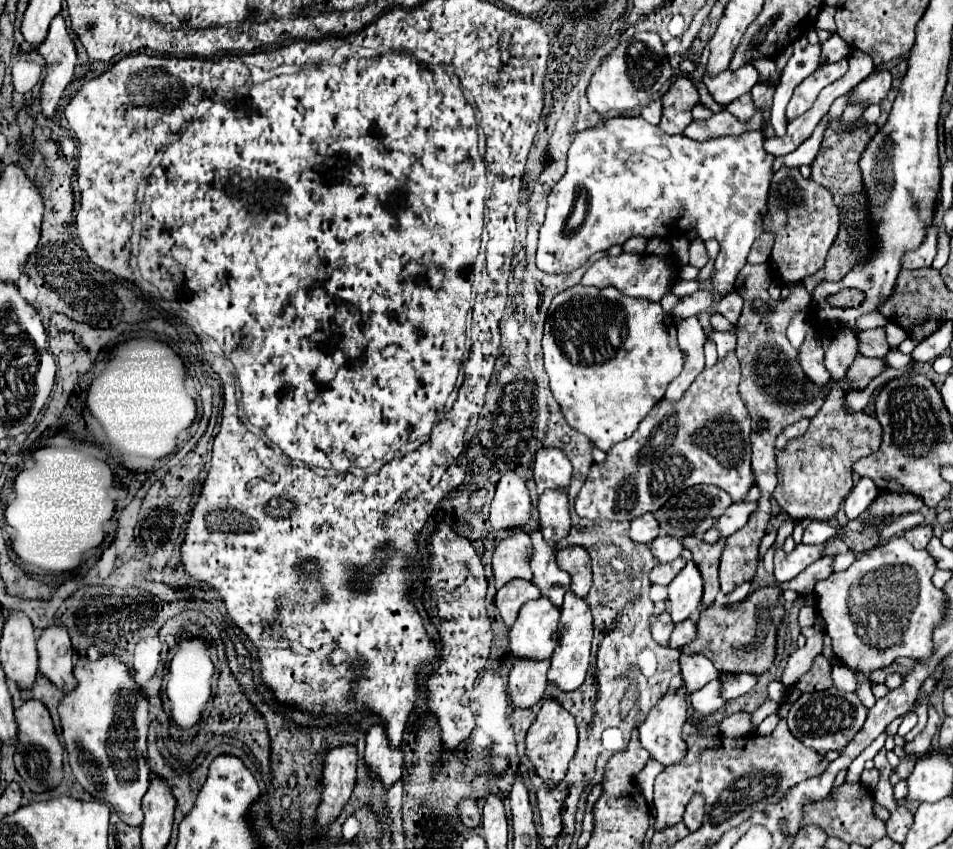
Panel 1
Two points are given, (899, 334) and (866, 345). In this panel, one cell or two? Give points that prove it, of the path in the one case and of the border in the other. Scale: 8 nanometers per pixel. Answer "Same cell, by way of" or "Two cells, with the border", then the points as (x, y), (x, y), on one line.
Two cells, with the border (884, 327), (884, 330), (886, 331), (886, 340), (888, 341), (888, 344), (890, 345), (891, 349)

